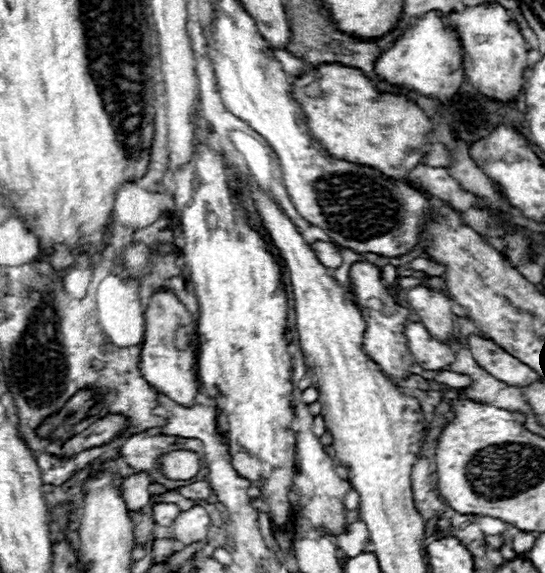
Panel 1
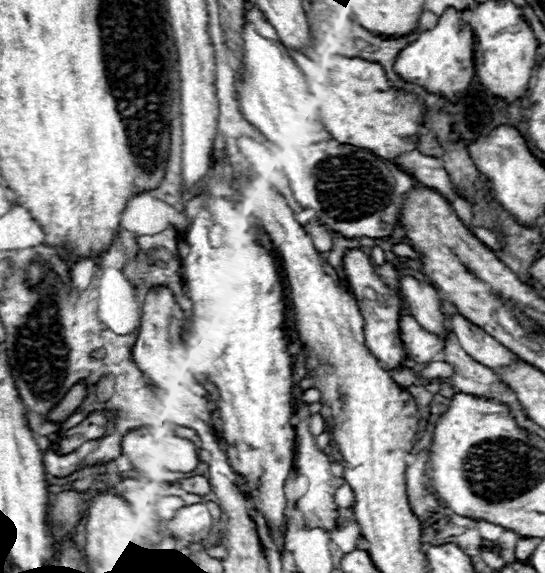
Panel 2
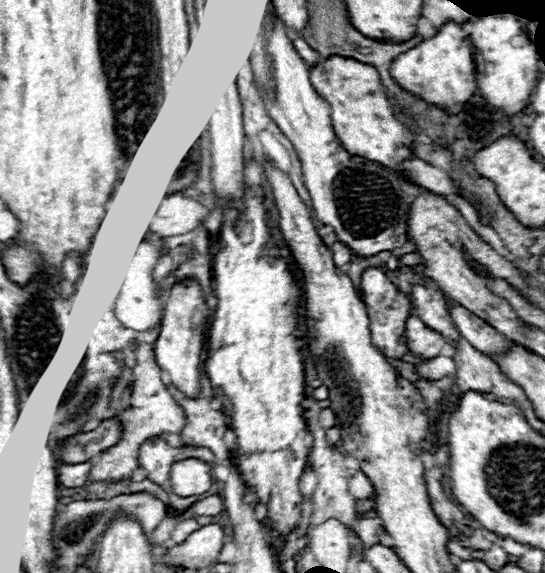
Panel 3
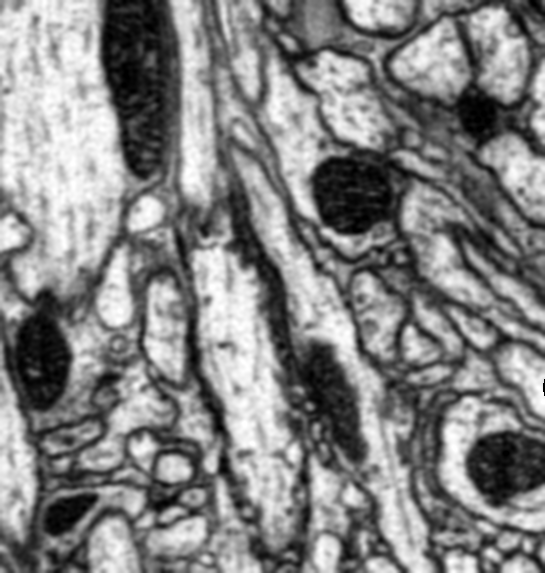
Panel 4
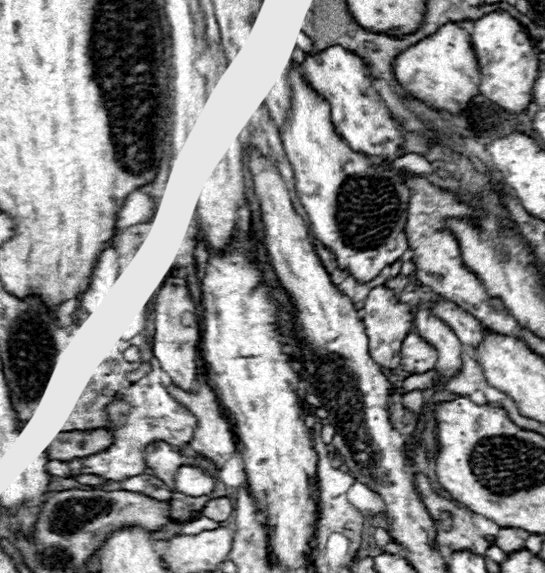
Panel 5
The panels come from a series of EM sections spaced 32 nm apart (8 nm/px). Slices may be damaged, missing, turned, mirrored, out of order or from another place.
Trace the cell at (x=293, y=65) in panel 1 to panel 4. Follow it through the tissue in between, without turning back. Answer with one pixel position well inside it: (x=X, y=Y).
(x=288, y=42)

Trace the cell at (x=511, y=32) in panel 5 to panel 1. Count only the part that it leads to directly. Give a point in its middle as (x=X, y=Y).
(x=497, y=52)

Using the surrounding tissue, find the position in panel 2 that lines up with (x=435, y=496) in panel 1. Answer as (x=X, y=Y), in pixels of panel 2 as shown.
(x=432, y=497)

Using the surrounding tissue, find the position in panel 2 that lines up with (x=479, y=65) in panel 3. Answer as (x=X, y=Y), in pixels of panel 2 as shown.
(x=479, y=54)

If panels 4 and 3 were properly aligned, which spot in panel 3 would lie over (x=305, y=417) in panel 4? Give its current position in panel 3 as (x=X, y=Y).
(x=315, y=405)

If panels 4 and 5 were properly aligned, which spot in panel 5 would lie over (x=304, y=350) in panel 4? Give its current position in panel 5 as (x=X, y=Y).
(x=319, y=363)

